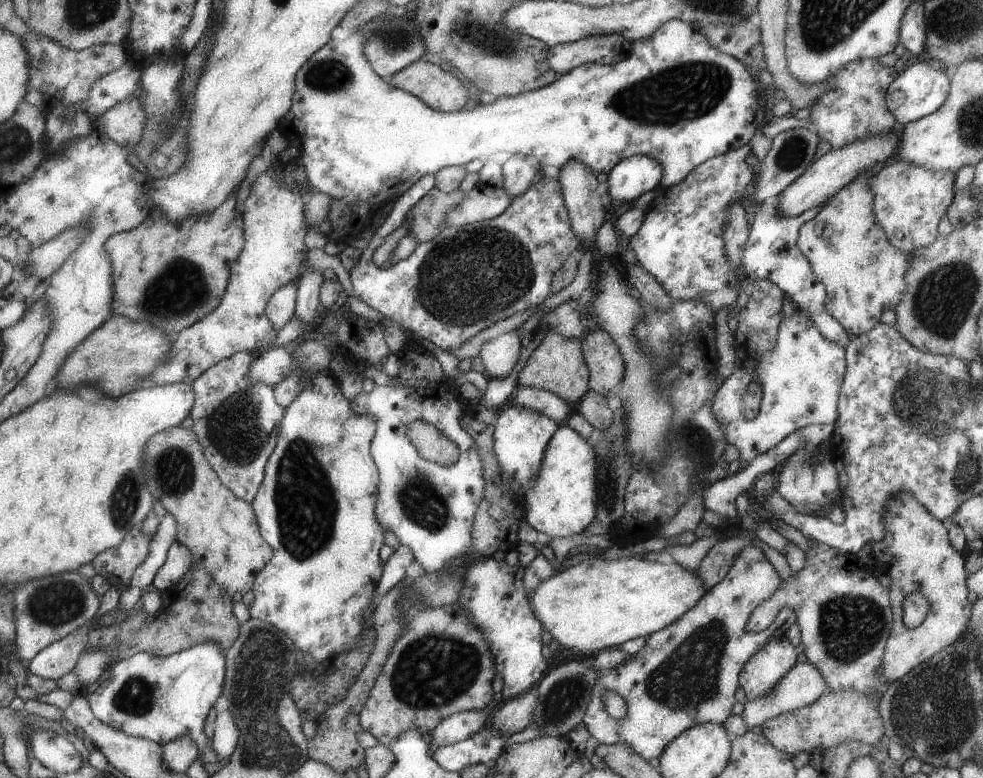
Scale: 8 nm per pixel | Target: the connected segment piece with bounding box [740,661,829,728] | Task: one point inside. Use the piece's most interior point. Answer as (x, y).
(803, 683)

